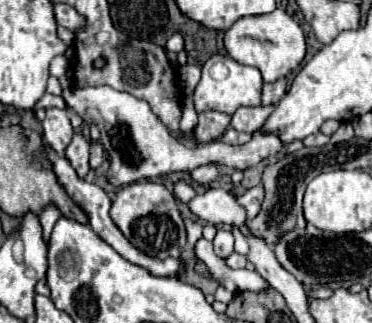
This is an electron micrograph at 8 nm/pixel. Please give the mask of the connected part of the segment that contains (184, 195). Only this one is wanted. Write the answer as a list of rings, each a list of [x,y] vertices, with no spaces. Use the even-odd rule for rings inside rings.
[[[178,182],[178,184],[174,184],[174,194],[180,202],[188,204],[196,196],[196,190],[188,182]]]

